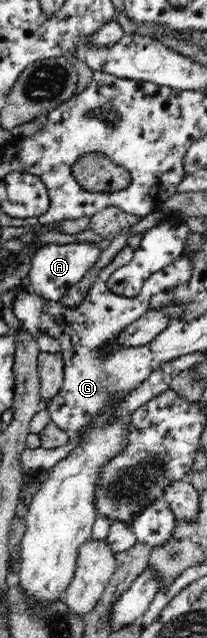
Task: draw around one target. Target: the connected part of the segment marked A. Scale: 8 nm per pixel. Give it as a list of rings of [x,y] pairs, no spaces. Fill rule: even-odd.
[[[95,242],[72,244],[47,244],[34,252],[29,270],[30,288],[48,301],[60,301],[70,288],[92,272],[102,252],[102,245]]]

